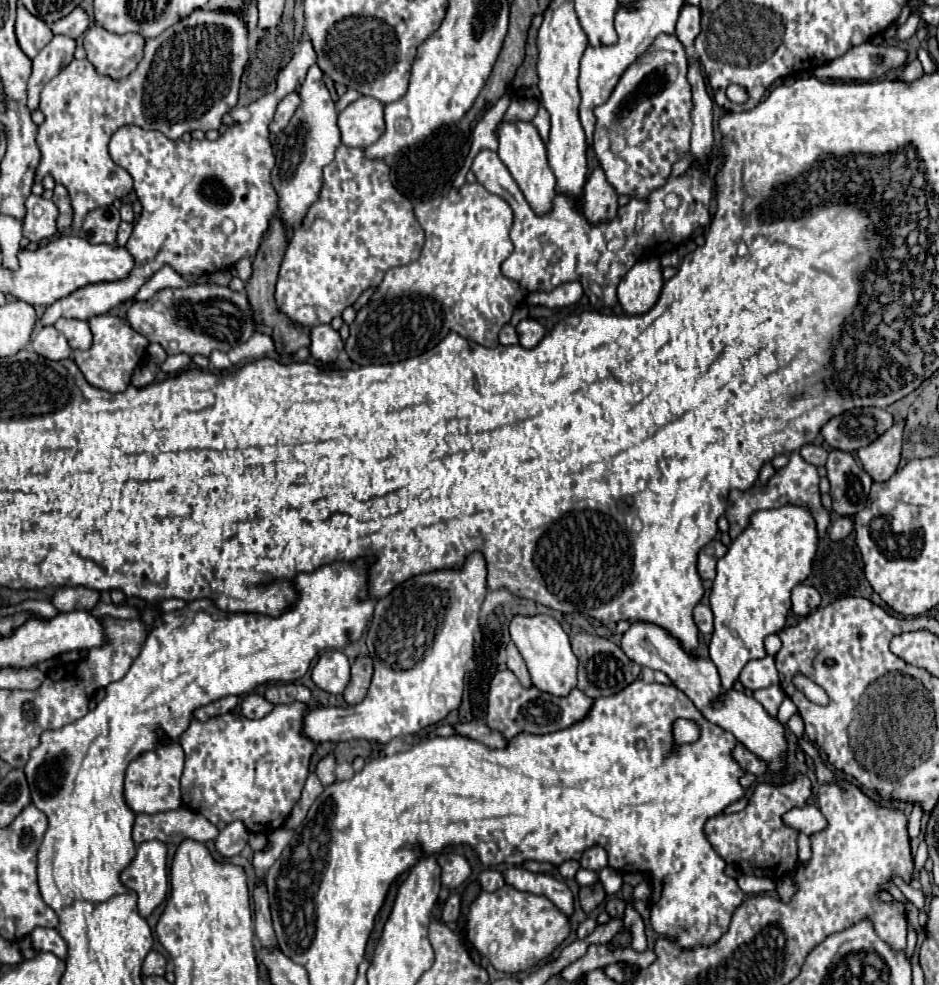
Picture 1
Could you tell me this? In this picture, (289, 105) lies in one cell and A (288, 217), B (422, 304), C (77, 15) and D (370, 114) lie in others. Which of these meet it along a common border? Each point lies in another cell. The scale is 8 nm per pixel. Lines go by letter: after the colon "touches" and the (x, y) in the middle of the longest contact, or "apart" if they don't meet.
A: touches (293, 113)
B: apart
C: apart
D: apart

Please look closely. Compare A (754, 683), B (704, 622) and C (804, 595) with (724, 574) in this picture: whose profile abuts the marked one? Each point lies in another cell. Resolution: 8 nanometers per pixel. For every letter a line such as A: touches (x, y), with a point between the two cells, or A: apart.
A: touches (749, 661)
B: touches (713, 618)
C: touches (791, 593)

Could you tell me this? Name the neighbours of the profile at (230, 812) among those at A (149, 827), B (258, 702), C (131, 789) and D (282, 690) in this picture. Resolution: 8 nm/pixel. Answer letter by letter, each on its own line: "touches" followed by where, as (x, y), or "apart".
A: touches (201, 814)
B: touches (255, 718)
C: touches (181, 773)
D: touches (292, 703)

